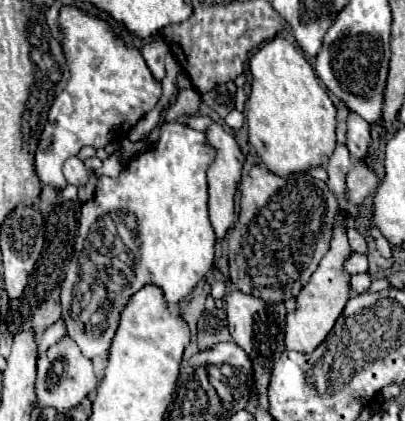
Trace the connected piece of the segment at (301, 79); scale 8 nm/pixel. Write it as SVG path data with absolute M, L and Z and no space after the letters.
M277 36L251 58L251 96L247 100L249 142L277 176L325 166L337 146L337 108L323 90L315 70L297 48Z

